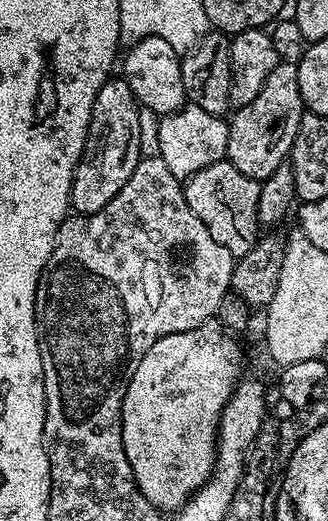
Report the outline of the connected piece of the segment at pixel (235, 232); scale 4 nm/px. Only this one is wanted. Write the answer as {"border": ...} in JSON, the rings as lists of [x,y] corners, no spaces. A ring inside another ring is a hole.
{"border":[[[222,160],[184,179],[183,185],[191,212],[195,212],[199,220],[203,220],[212,238],[218,244],[223,244],[223,248],[227,248],[227,252],[231,252],[234,259],[247,256],[247,252],[251,252],[259,237],[257,209],[261,182],[251,176],[243,176],[239,168],[235,168],[227,160]]]}

